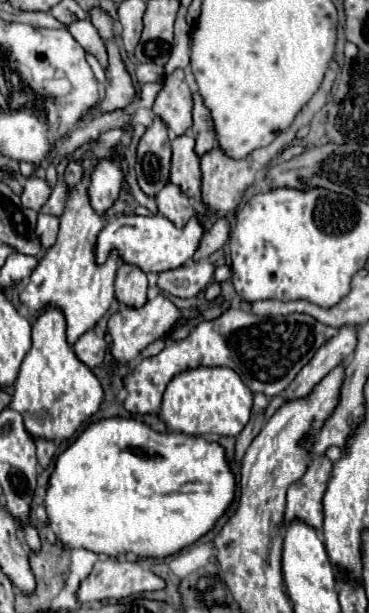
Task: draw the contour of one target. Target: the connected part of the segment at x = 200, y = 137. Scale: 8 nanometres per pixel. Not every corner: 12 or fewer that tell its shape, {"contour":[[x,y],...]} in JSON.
{"contour":[[193,95],[195,153],[201,157],[217,145],[211,111]]}

